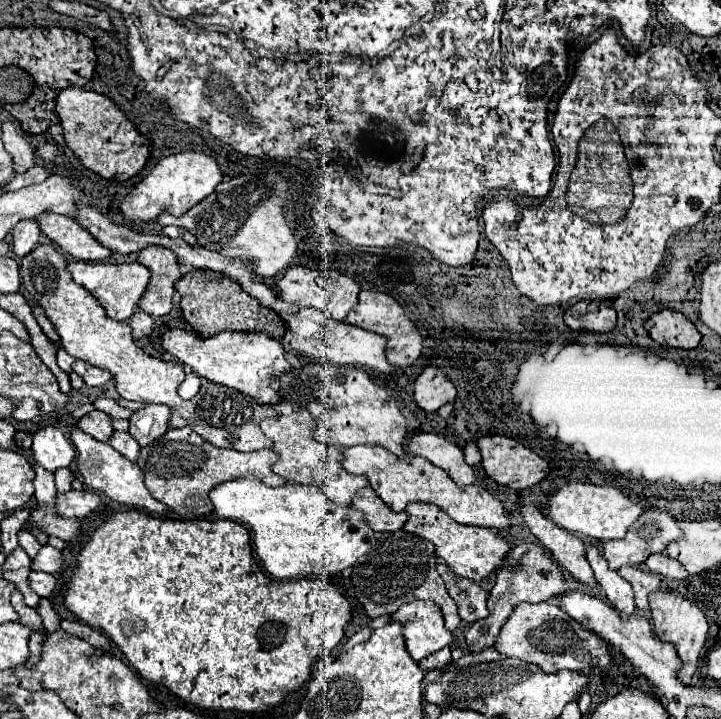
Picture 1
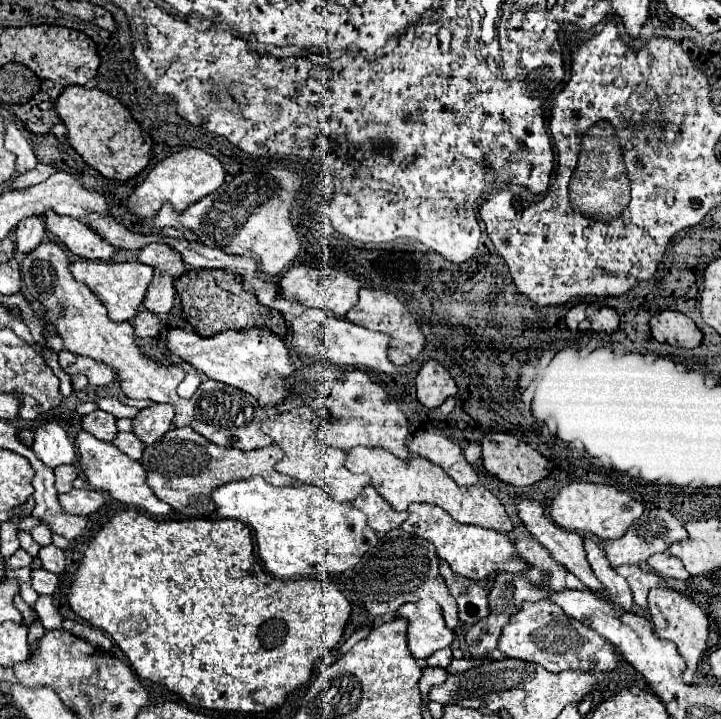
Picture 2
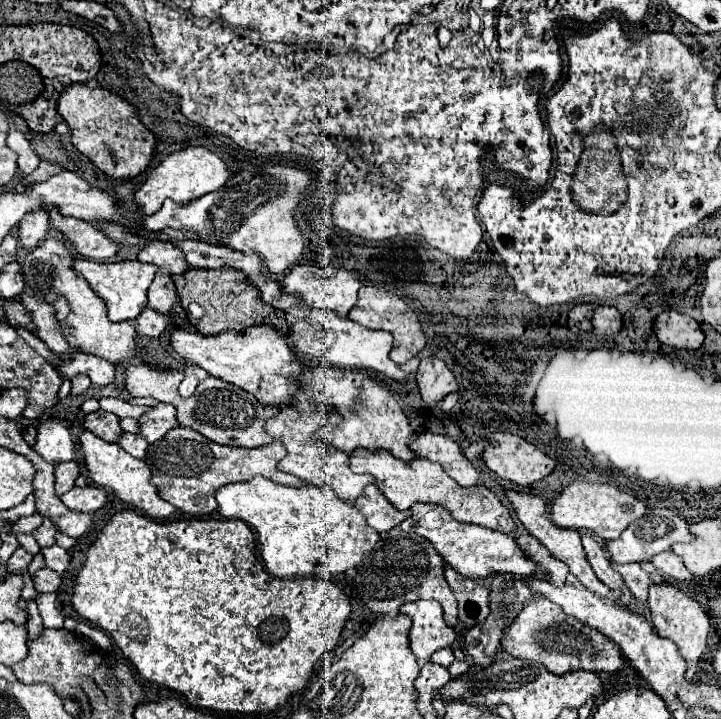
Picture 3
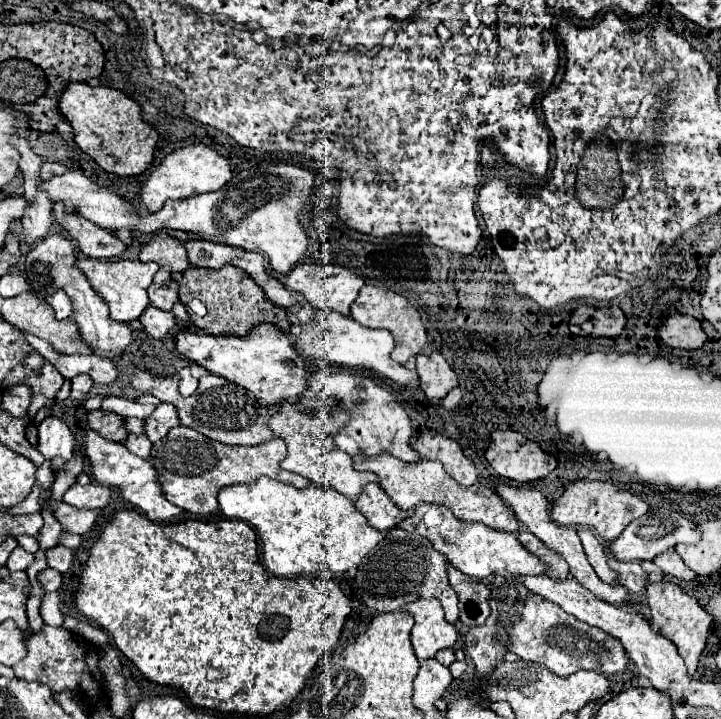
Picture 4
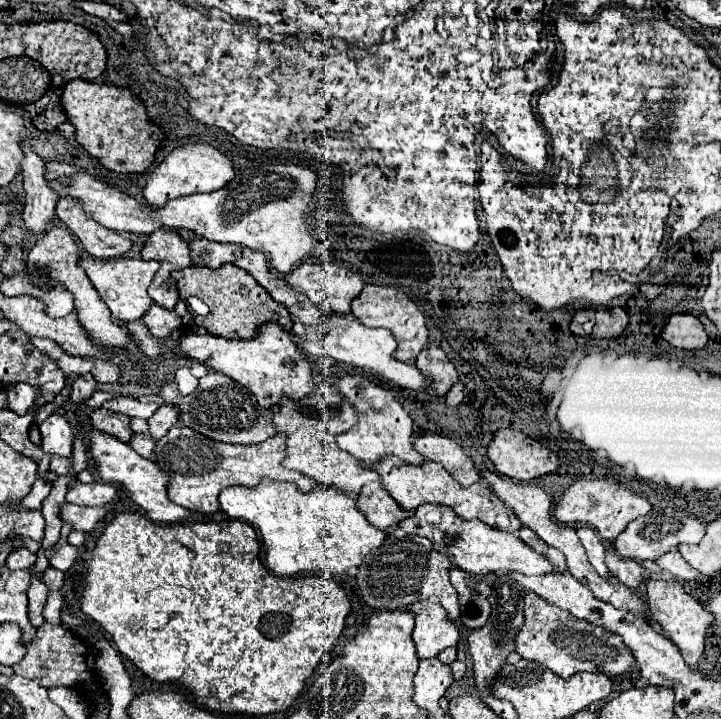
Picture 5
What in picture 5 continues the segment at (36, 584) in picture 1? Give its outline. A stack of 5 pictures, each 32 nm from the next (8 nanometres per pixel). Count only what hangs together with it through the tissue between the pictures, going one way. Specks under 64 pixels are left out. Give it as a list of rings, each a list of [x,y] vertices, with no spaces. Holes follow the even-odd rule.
[[[50,566],[50,568],[44,572],[42,582],[44,582],[50,590],[58,590],[58,588],[62,586],[62,582],[64,582],[64,572],[62,572],[62,570],[56,570],[56,568]]]

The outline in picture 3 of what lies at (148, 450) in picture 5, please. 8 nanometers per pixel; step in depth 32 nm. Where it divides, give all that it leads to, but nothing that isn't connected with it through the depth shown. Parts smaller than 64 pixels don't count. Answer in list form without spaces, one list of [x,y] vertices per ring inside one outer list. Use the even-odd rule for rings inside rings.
[[[124,434],[118,444],[132,456],[138,456],[138,458],[144,458],[148,454],[148,448],[150,444],[140,436],[140,434]]]

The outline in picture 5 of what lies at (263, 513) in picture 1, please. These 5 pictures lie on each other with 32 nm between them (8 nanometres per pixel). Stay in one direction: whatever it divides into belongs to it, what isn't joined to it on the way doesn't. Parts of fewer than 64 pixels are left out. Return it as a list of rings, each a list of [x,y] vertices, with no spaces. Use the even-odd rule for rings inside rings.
[[[264,480],[256,488],[230,486],[218,496],[222,510],[236,520],[256,526],[266,550],[266,566],[276,576],[294,576],[298,572],[326,570],[344,574],[357,569],[372,548],[378,548],[386,532],[368,524],[354,500],[334,488],[318,486],[312,492],[300,492],[296,484]]]

